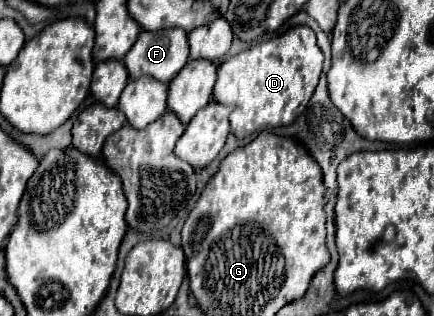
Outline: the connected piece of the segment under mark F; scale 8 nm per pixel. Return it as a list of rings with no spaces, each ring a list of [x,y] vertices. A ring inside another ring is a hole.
[[[163,29],[159,33],[141,31],[135,45],[123,57],[123,65],[127,65],[127,73],[131,79],[151,77],[161,83],[169,83],[187,63],[189,49],[187,49],[187,33],[183,29]]]

